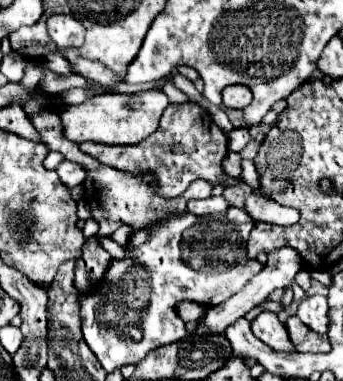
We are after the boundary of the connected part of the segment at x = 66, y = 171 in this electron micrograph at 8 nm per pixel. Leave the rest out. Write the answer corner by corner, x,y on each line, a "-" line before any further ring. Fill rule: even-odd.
62,161
56,169
60,181
64,181
68,187
74,185
82,185
84,183
84,171
80,167
80,163
70,163
70,161

